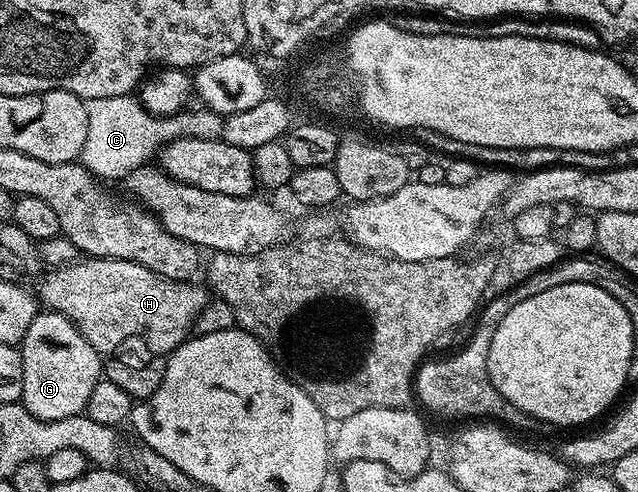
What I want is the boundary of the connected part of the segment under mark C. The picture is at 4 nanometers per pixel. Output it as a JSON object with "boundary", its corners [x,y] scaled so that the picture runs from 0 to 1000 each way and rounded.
{"boundary":[[[194,191],[172,199],[143,199],[133,207],[136,228],[136,285],[130,285],[127,335],[136,339],[154,364],[201,358],[208,346],[229,335],[262,289],[276,280],[332,280],[346,268],[348,234],[320,220],[292,220],[282,232],[257,238],[240,232],[221,213],[213,197]]]}

